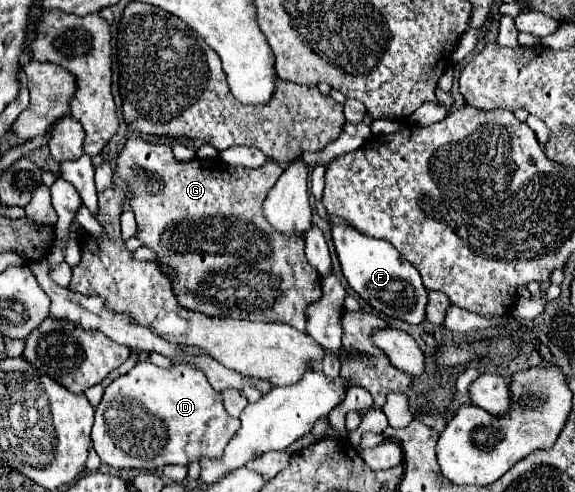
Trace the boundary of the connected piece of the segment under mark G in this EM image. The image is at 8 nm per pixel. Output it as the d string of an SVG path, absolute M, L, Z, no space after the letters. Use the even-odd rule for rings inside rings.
M134 135L126 141L118 157L118 173L124 181L128 179L132 191L130 205L138 221L138 237L144 241L146 247L154 249L168 267L178 271L178 279L172 281L172 289L182 307L200 311L208 317L232 317L270 323L282 321L300 331L306 331L306 307L322 297L318 271L310 267L304 255L302 237L298 239L296 235L282 235L280 231L274 231L270 223L266 223L266 217L262 217L262 203L282 171L284 169L272 160L257 169L228 166L220 159L192 159L186 163L178 163L170 145L152 145ZM134 165L160 175L166 183L164 189L156 195L148 193L146 183L132 173L130 167Z

